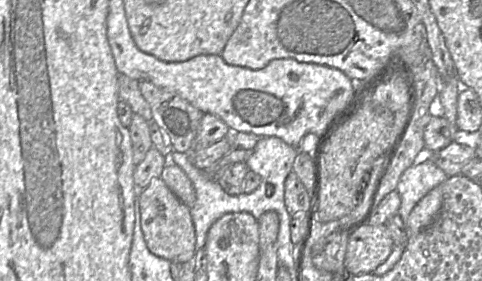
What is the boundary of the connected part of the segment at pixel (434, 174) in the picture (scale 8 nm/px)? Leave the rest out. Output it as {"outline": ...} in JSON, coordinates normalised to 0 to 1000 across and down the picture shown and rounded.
{"outline":[[[888,541],[836,612],[822,676],[828,683],[832,705],[826,758],[844,804],[849,765],[861,730],[890,680],[923,648],[929,630],[900,580]]]}

